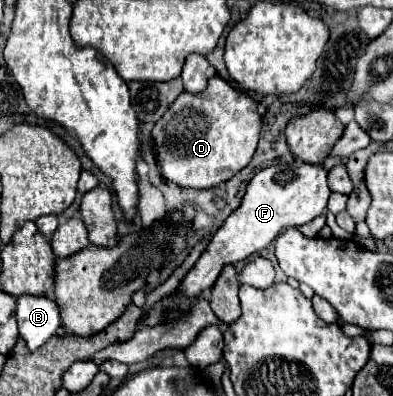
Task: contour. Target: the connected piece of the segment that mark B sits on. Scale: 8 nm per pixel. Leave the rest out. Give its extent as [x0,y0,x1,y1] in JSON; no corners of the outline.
[18,295,62,349]

